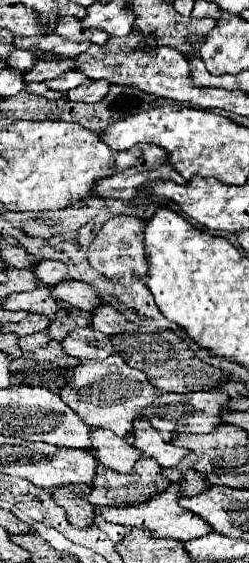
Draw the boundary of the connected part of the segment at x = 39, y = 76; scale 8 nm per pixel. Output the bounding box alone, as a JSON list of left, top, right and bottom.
[22,58,74,84]

